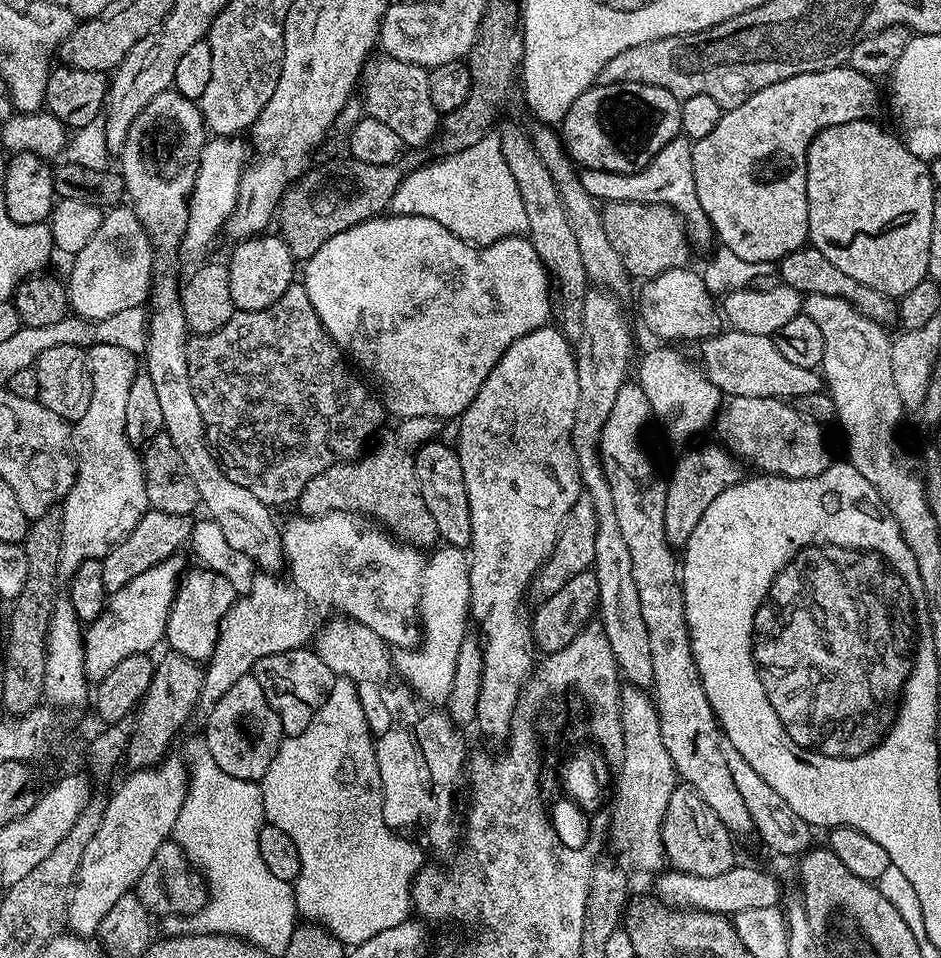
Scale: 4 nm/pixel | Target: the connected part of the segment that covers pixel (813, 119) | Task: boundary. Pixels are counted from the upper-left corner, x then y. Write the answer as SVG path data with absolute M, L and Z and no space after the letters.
M841 66L839 68L827 68L818 70L810 74L798 74L786 78L782 82L774 82L774 86L766 86L758 90L742 106L734 106L727 109L722 118L718 118L718 126L706 134L706 138L695 141L692 146L692 165L694 166L694 190L698 190L698 202L706 214L706 218L712 223L713 233L718 237L719 243L730 250L734 250L739 258L745 259L746 262L764 263L778 262L786 254L798 251L799 248L808 244L808 227L810 226L810 210L806 202L806 170L808 169L808 147L810 142L822 130L830 126L838 126L846 122L855 120L867 120L875 117L876 103L879 102L880 96L876 93L877 81L871 76L862 74L850 66Z

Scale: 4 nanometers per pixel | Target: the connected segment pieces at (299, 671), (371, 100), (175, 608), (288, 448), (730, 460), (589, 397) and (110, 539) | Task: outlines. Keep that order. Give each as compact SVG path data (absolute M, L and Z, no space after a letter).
M308 646L291 648L278 654L266 654L266 658L262 658L256 663L254 675L258 678L258 686L262 686L262 694L266 694L266 702L270 702L270 706L274 706L274 714L278 714L278 718L282 722L285 737L302 734L302 730L306 730L306 726L310 726L314 714L322 706L322 702L326 702L337 679L337 676L330 670L330 666L326 666L326 662L322 662L322 658L318 658L318 654Z
M381 55L380 60L376 59L369 59L368 63L364 65L362 73L363 111L367 115L378 118L378 122L390 126L390 130L394 130L394 134L398 134L398 138L402 138L404 145L414 150L421 149L422 145L431 139L433 141L439 131L440 113L430 99L429 71L417 64L396 60L393 56Z
M196 566L180 581L176 597L168 615L168 625L164 631L167 647L180 656L197 662L206 662L214 654L220 634L220 623L238 599L238 593L222 574L211 572L209 568Z
M300 282L292 283L286 290L286 294L282 294L282 298L274 302L274 306L266 306L266 310L254 310L253 312L238 310L232 315L230 322L222 326L222 330L205 336L193 335L188 342L190 386L194 386L194 402L198 402L198 411L202 414L208 443L211 444L212 451L215 452L220 465L223 466L224 473L234 478L238 486L246 486L246 490L250 490L250 494L254 494L254 498L258 498L262 503L277 506L276 504L288 504L291 500L292 503L299 501L306 482L310 482L310 478L322 474L330 466L357 459L369 447L368 439L379 430L380 423L383 422L384 416L386 417L386 409L379 395L373 389L371 392L355 376L357 373L351 367L344 368L344 363L346 364L344 353L322 326L318 318L318 310L314 310L313 304L310 303L310 294L306 294L304 285Z
M704 444L701 448L690 449L685 456L677 458L672 472L667 473L666 538L673 549L683 549L690 534L694 534L694 526L698 526L698 518L706 514L706 506L710 506L710 502L714 502L722 490L739 484L742 479L741 461L727 447L716 444Z
M588 290L582 306L582 336L575 341L576 369L578 370L578 414L574 414L574 430L572 441L576 447L580 483L583 491L594 502L594 510L598 514L598 535L594 545L594 562L592 568L598 578L598 622L604 627L606 638L610 642L610 650L616 659L621 677L629 685L641 690L653 687L654 665L650 662L650 634L646 632L646 621L642 618L642 606L638 602L638 586L634 586L634 566L630 559L630 550L622 535L622 526L618 522L618 513L614 510L614 494L610 492L610 482L606 478L606 470L600 461L600 435L602 426L606 426L606 418L610 418L610 409L614 406L614 398L618 398L618 390L629 379L628 363L632 360L632 332L628 329L628 320L620 309L621 301L607 290Z
M95 344L87 349L88 375L92 378L90 406L86 414L74 428L74 452L76 458L76 483L68 490L62 501L60 512L60 576L71 578L74 570L87 560L99 560L118 542L122 542L138 526L140 517L149 511L144 481L144 461L137 445L128 441L126 434L126 402L130 391L130 382L134 382L138 371L138 360L133 353L122 350L122 346Z

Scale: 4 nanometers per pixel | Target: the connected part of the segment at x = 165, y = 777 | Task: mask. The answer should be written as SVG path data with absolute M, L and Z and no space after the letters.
M172 754L161 760L155 768L133 771L132 777L112 797L107 797L102 822L98 826L98 834L90 838L86 851L82 854L76 883L72 885L72 895L68 898L66 924L75 935L81 938L95 937L100 931L102 918L110 914L110 906L114 906L114 902L118 902L122 894L135 889L146 866L150 866L150 862L154 860L154 854L158 854L162 845L169 843L174 822L178 822L178 810L183 809L182 802L188 793L189 765L183 759L181 760Z

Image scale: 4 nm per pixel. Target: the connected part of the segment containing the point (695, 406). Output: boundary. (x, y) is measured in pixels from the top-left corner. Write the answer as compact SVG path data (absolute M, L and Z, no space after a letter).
M660 346L664 348L652 348L640 360L640 377L638 383L640 389L646 394L646 398L652 407L653 417L664 423L668 436L672 440L688 440L696 436L704 427L715 421L722 407L722 393L707 376L704 375L703 367L691 364L680 352L675 352L675 347Z

